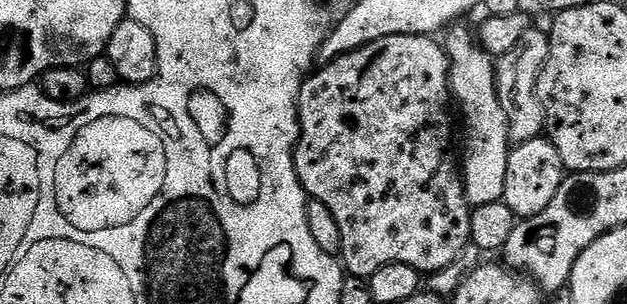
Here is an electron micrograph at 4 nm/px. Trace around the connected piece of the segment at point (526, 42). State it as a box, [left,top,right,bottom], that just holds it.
[496,26,549,144]

